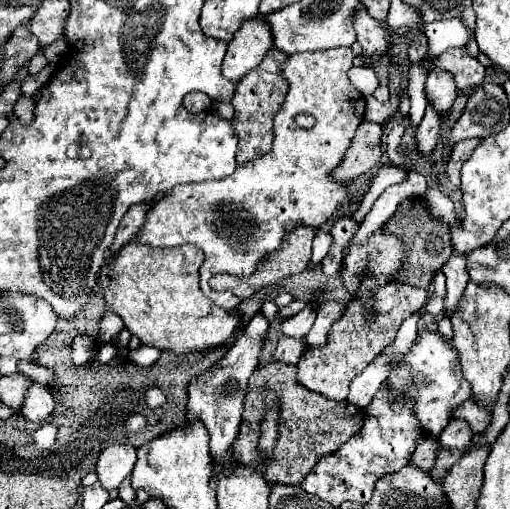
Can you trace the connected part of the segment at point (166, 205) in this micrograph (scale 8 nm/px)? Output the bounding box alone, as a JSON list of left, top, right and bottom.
[137,47,365,309]

